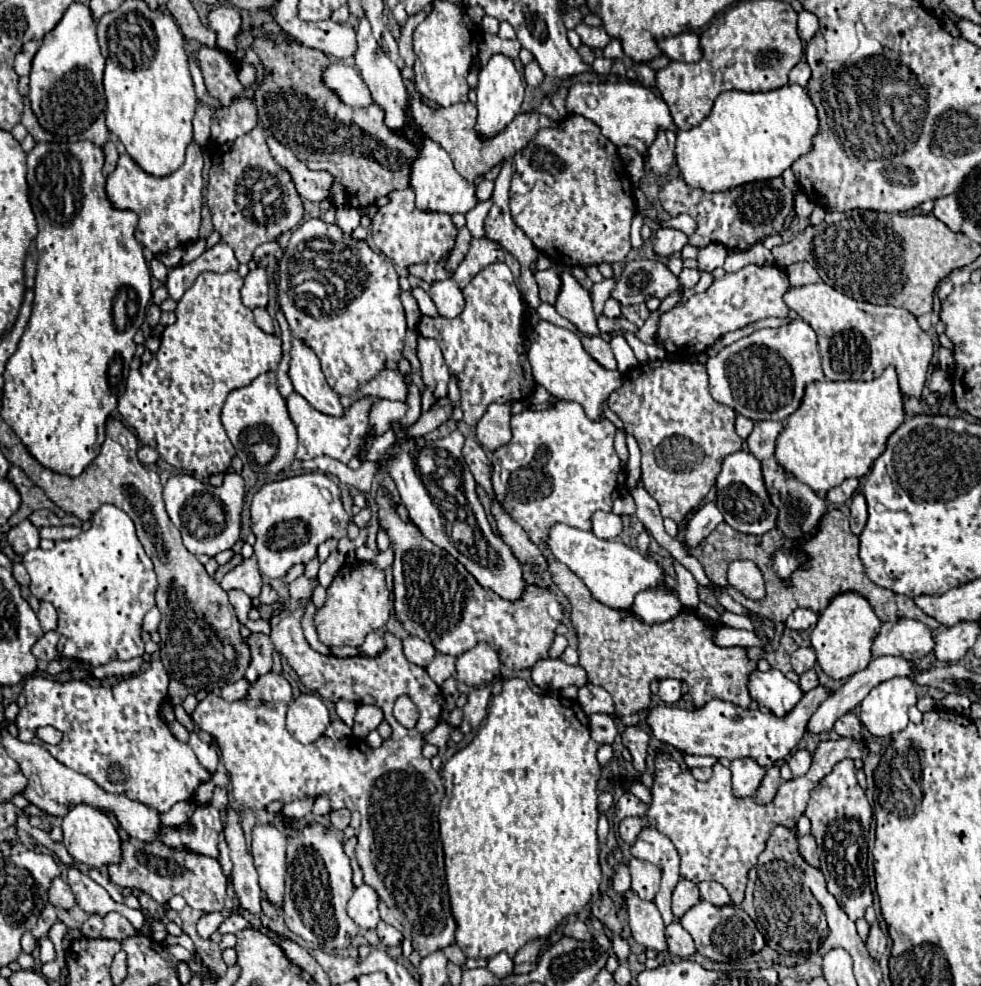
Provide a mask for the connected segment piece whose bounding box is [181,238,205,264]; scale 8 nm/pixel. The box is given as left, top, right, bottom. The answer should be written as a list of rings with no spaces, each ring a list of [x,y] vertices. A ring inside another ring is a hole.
[[[199,238],[197,242],[193,242],[193,244],[187,248],[185,256],[181,258],[181,264],[187,264],[187,262],[191,262],[191,260],[199,258],[203,252],[205,252],[205,240],[203,240],[203,238]]]

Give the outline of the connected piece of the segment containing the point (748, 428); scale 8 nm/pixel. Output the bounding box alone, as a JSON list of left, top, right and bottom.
[735,416,753,440]

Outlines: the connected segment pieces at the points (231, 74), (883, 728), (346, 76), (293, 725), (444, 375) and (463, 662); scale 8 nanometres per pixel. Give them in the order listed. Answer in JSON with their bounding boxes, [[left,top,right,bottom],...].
[[197,46,245,106],[859,678,915,736],[323,62,373,108],[287,694,329,744],[417,336,449,398],[457,642,501,686]]

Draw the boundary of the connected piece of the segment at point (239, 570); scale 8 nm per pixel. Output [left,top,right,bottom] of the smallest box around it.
[221,556,261,598]

